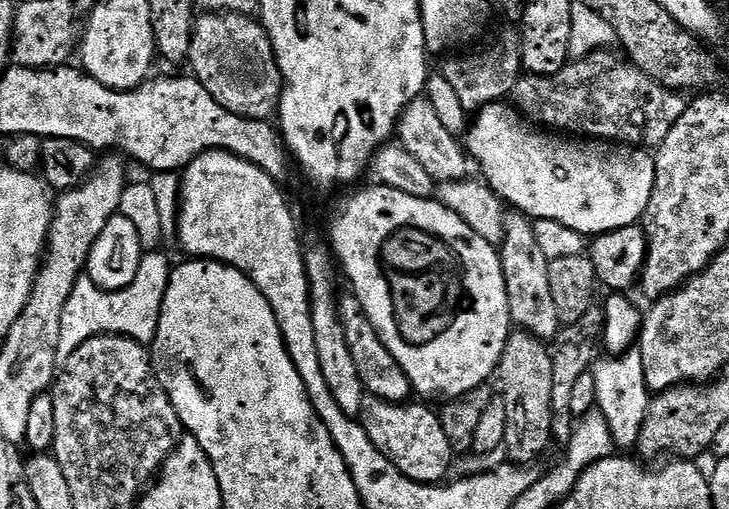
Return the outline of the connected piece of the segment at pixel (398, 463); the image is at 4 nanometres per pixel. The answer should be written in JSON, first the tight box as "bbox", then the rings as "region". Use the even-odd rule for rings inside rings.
{"bbox":[358,395,454,485],"region":[[[365,395],[358,419],[364,425],[370,442],[374,442],[376,449],[402,475],[420,484],[439,485],[445,479],[443,476],[452,464],[454,453],[450,442],[446,442],[446,430],[442,430],[439,415],[412,403],[391,404],[376,396]]]}

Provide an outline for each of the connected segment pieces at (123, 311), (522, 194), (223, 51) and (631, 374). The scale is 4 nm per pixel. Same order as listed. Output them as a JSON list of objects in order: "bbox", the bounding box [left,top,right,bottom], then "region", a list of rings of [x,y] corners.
[{"bbox":[57,250,172,357],"region":[[[160,250],[147,251],[141,255],[138,273],[130,286],[120,291],[107,292],[97,287],[90,278],[80,278],[80,292],[71,292],[65,302],[61,318],[61,338],[57,352],[59,357],[74,354],[78,346],[98,335],[120,335],[149,345],[156,336],[157,318],[160,316],[161,302],[171,276],[172,262]]]},{"bbox":[466,103,656,219],"region":[[[511,103],[488,104],[475,113],[466,132],[466,152],[480,167],[479,175],[505,205],[529,218],[554,219],[555,216],[641,216],[652,193],[656,165],[628,146],[602,140],[565,138],[541,130],[529,122]]]},{"bbox":[187,12,283,121],"region":[[[206,12],[202,15],[193,23],[187,57],[191,73],[202,82],[214,100],[231,113],[252,120],[269,121],[279,109],[283,80],[263,25],[245,13]]]},{"bbox":[593,348,651,450],"region":[[[632,348],[622,355],[606,356],[606,359],[602,361],[599,359],[593,365],[593,374],[597,402],[595,405],[606,418],[607,425],[610,426],[613,443],[622,450],[635,447],[651,400],[648,384],[645,382],[645,371],[642,370],[639,349]]]}]

